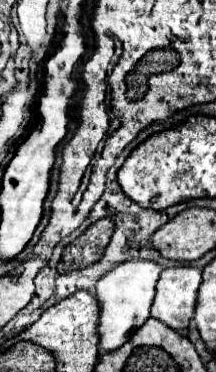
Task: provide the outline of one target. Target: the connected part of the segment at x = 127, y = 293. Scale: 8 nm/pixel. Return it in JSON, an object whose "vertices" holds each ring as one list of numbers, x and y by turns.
{"vertices":[[129,259,115,269,111,269,107,275,103,275,95,285,95,297,99,303,99,323,97,323,97,335,99,335,99,351,109,353,119,349,133,331,137,331,147,319,149,319,149,307,155,297,155,283,159,279,161,265,153,261,143,259]]}

